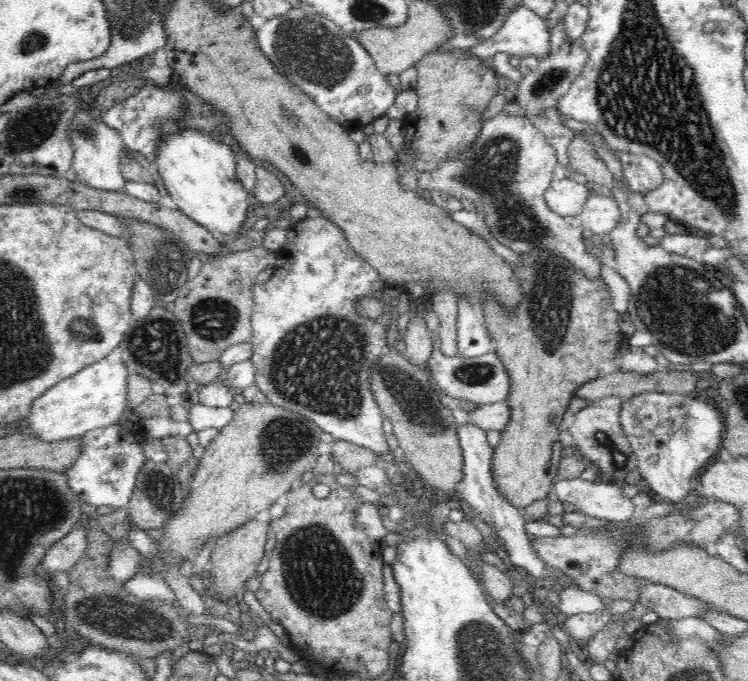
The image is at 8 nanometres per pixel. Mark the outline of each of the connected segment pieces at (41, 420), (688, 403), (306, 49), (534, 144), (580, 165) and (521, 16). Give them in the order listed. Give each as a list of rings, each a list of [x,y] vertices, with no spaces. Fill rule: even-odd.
[[[107,358],[86,366],[80,372],[73,374],[46,390],[40,398],[36,398],[28,414],[28,425],[34,436],[40,441],[54,443],[79,438],[95,429],[116,425],[128,406],[128,369],[122,360],[110,361]]]
[[[642,392],[623,401],[620,423],[629,445],[637,456],[637,468],[641,476],[647,480],[649,489],[657,492],[664,502],[673,504],[676,511],[684,516],[692,516],[693,505],[688,506],[690,504],[687,502],[690,496],[694,495],[690,491],[690,480],[698,476],[708,459],[723,451],[723,415],[716,410],[712,401],[690,395]]]
[[[292,7],[287,14],[269,19],[255,33],[258,46],[276,70],[346,130],[367,130],[374,119],[385,115],[385,110],[395,103],[395,88],[378,70],[372,55],[332,20]]]
[[[498,113],[494,118],[484,121],[474,144],[462,153],[454,159],[443,161],[436,170],[417,172],[417,186],[426,190],[442,190],[465,202],[481,215],[488,224],[489,232],[500,244],[518,254],[548,251],[564,257],[564,260],[584,271],[590,279],[601,277],[601,262],[595,257],[595,249],[587,241],[583,226],[572,226],[565,221],[565,217],[552,212],[545,201],[546,189],[554,179],[553,172],[558,166],[556,151],[528,117]]]
[[[576,135],[573,138],[567,147],[567,155],[572,168],[584,175],[588,181],[608,187],[616,184],[606,162],[597,155],[594,146],[584,137]]]
[[[522,4],[510,12],[506,24],[492,38],[476,44],[468,51],[487,60],[498,52],[522,59],[535,56],[545,59],[551,54],[550,37],[545,20]]]

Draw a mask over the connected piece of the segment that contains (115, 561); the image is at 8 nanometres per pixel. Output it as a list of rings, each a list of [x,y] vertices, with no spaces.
[[[121,541],[114,543],[115,547],[107,562],[107,575],[116,582],[126,582],[146,564],[146,558],[132,545],[126,545]]]

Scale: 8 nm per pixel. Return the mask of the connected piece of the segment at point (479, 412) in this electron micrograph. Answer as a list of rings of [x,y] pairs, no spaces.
[[[508,400],[493,404],[484,404],[471,412],[467,412],[466,423],[472,423],[480,427],[482,431],[504,431],[506,424],[510,422],[511,408]]]

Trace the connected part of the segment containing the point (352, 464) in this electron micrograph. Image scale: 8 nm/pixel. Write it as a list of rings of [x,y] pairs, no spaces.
[[[338,439],[332,442],[331,446],[331,455],[344,472],[353,474],[355,470],[376,464],[377,455],[366,447]]]

